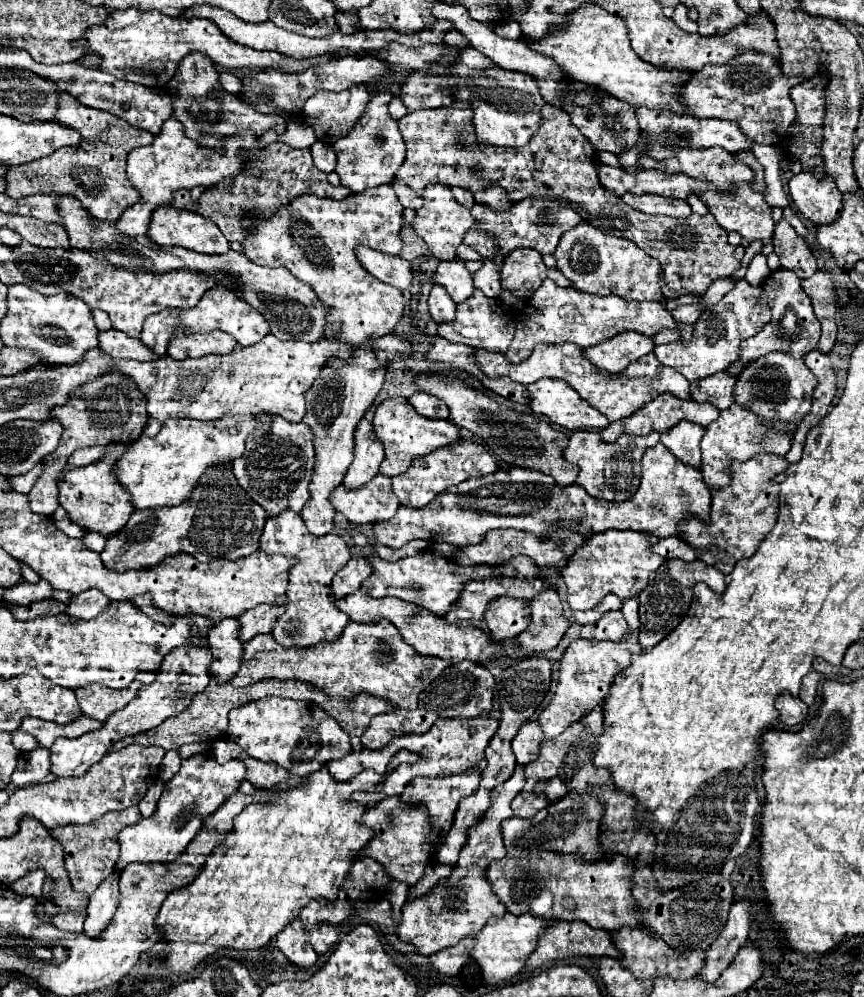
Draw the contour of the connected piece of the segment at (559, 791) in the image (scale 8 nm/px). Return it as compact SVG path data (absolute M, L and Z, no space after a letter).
M550 779L550 781L540 781L536 785L538 791L544 791L548 795L548 799L560 799L566 795L566 785L560 779Z

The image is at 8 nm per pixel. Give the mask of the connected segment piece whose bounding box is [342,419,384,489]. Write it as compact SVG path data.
M362 419L356 425L354 441L356 441L354 461L348 467L348 471L344 475L344 481L342 481L342 485L346 489L358 489L364 483L368 483L378 473L378 467L380 467L380 463L384 459L382 443L378 441L370 421Z

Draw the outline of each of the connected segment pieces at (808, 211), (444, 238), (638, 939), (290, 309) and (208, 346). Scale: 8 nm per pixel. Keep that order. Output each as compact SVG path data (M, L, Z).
M802 171L790 179L788 189L798 213L814 225L830 225L842 213L842 193L830 175L818 179L810 171Z
M442 183L426 185L422 199L424 199L424 205L416 211L416 217L412 221L412 229L416 231L418 237L424 239L424 243L428 245L428 249L432 251L432 255L436 259L440 259L440 261L456 259L456 247L462 243L466 229L476 225L476 221L470 217L470 209L460 205L454 199L450 187L446 187Z
M622 927L612 933L612 941L616 943L616 949L622 953L620 965L624 969L630 969L634 973L634 977L638 977L640 981L656 979L656 977L692 979L704 965L704 951L702 953L696 953L696 951L678 953L678 951L670 949L668 945L664 945L664 941L654 939L650 933L642 931L640 927Z
M228 251L224 255L198 255L198 269L202 273L214 273L214 271L226 271L234 273L242 279L242 287L238 289L238 295L244 297L252 307L266 309L264 317L272 323L272 335L278 339L298 339L298 341L320 341L326 337L326 305L318 301L318 295L310 285L298 281L286 267L260 267L252 263L246 255L238 251Z
M214 331L214 333L182 333L182 337L172 337L170 347L166 355L174 359L186 359L186 357L202 357L208 353L220 353L226 355L234 349L236 341L234 337Z

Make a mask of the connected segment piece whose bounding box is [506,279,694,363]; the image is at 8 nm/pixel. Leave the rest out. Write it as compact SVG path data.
M546 279L534 293L534 297L528 301L518 325L516 325L516 335L510 343L510 349L506 351L506 359L510 363L522 363L530 353L534 351L536 345L546 343L546 345L562 345L562 343L576 343L580 347L592 347L602 341L612 339L614 335L622 331L636 331L654 337L654 333L660 333L662 329L670 331L680 331L680 341L690 341L694 333L694 325L678 325L670 311L658 303L658 301L632 301L626 303L620 297L608 295L590 295L582 293L578 289L562 289L558 287L552 279Z

